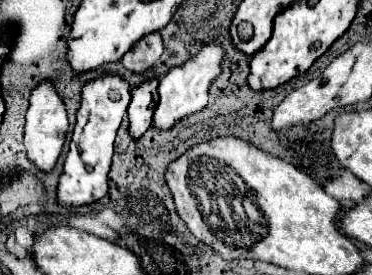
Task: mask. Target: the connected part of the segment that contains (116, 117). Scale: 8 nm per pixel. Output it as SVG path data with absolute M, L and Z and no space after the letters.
M105 74L89 84L85 84L81 94L81 108L77 110L77 124L73 130L71 150L65 160L65 168L57 188L57 204L69 206L83 206L101 200L109 192L109 168L113 158L113 142L117 128L127 112L131 102L129 84L113 74Z

